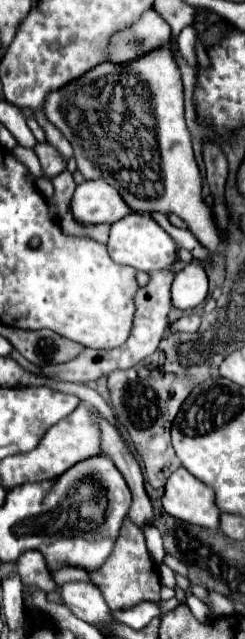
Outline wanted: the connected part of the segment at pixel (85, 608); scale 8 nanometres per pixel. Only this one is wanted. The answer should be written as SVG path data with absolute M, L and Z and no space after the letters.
M72 581L60 587L66 607L86 623L114 623L110 609L96 585L86 581Z

